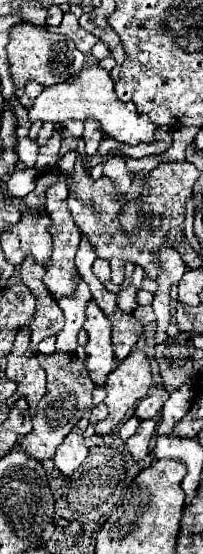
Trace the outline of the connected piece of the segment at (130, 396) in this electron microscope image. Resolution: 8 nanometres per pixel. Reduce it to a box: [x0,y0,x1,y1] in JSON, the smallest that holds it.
[96,350,150,436]

